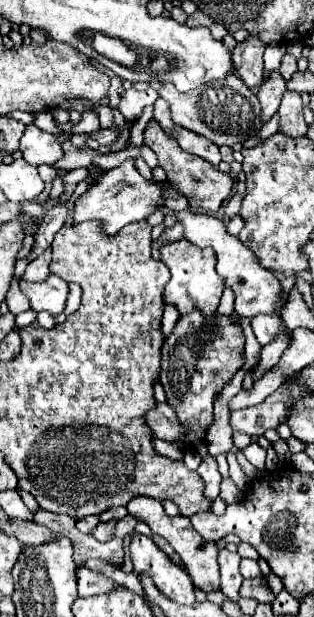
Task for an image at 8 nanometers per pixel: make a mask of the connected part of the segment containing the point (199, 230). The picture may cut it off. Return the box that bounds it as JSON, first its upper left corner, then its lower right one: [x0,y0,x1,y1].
[156,206,286,316]

